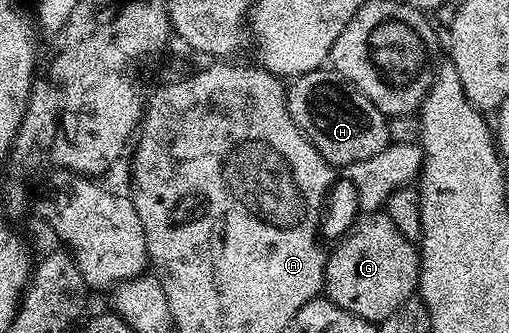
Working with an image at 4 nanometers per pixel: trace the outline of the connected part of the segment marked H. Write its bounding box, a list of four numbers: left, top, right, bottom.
[287,70,390,166]

